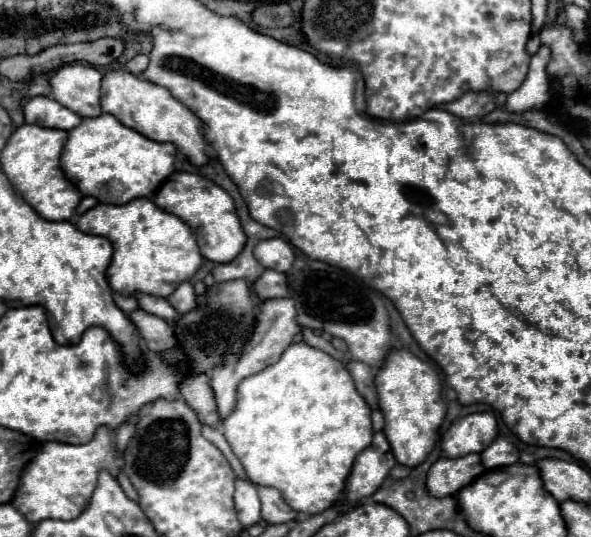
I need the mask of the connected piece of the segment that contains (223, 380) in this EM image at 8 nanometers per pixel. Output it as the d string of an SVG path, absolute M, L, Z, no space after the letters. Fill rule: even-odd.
M292 299L264 301L262 311L258 313L258 317L254 321L252 337L244 343L244 349L240 353L228 353L226 361L222 365L214 367L214 371L210 373L210 385L212 385L214 395L216 395L220 419L224 419L234 409L234 403L236 403L236 385L244 377L260 373L268 365L276 363L280 359L280 355L292 343L294 335L300 331L300 325L294 321L294 317L296 317L296 307L294 307ZM284 317L292 317L292 319L284 319Z

